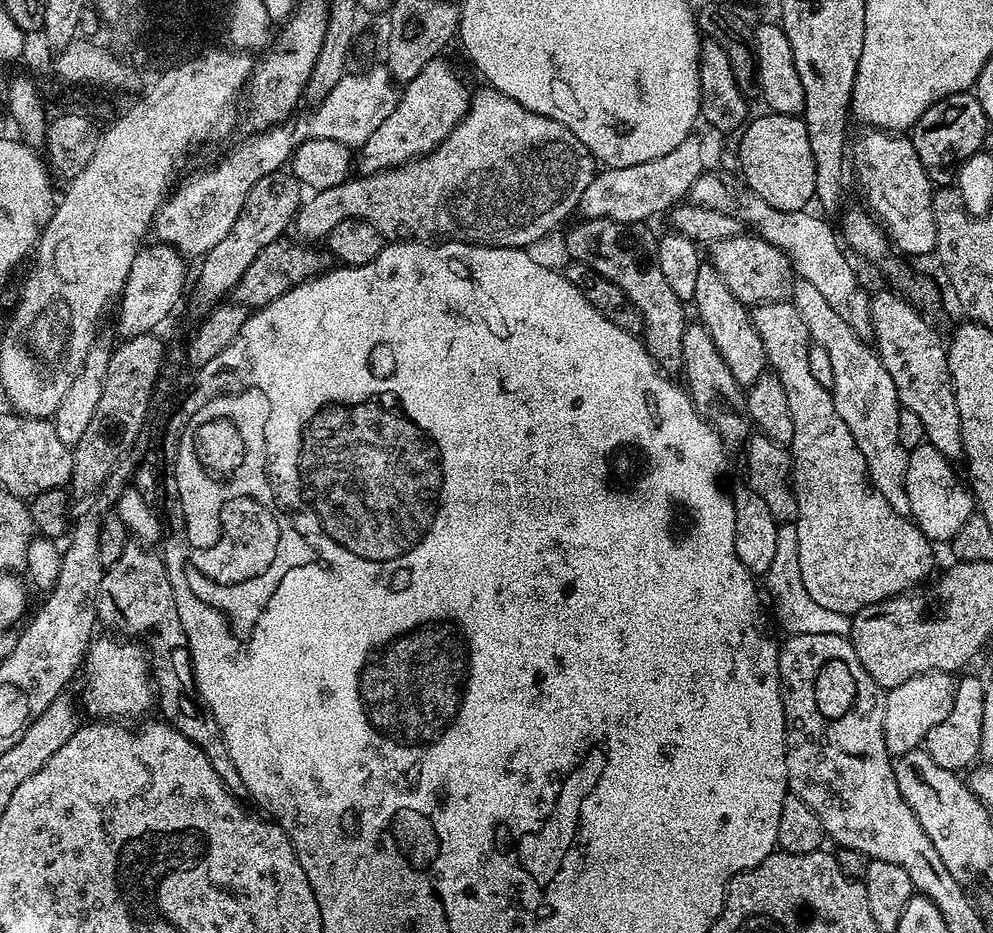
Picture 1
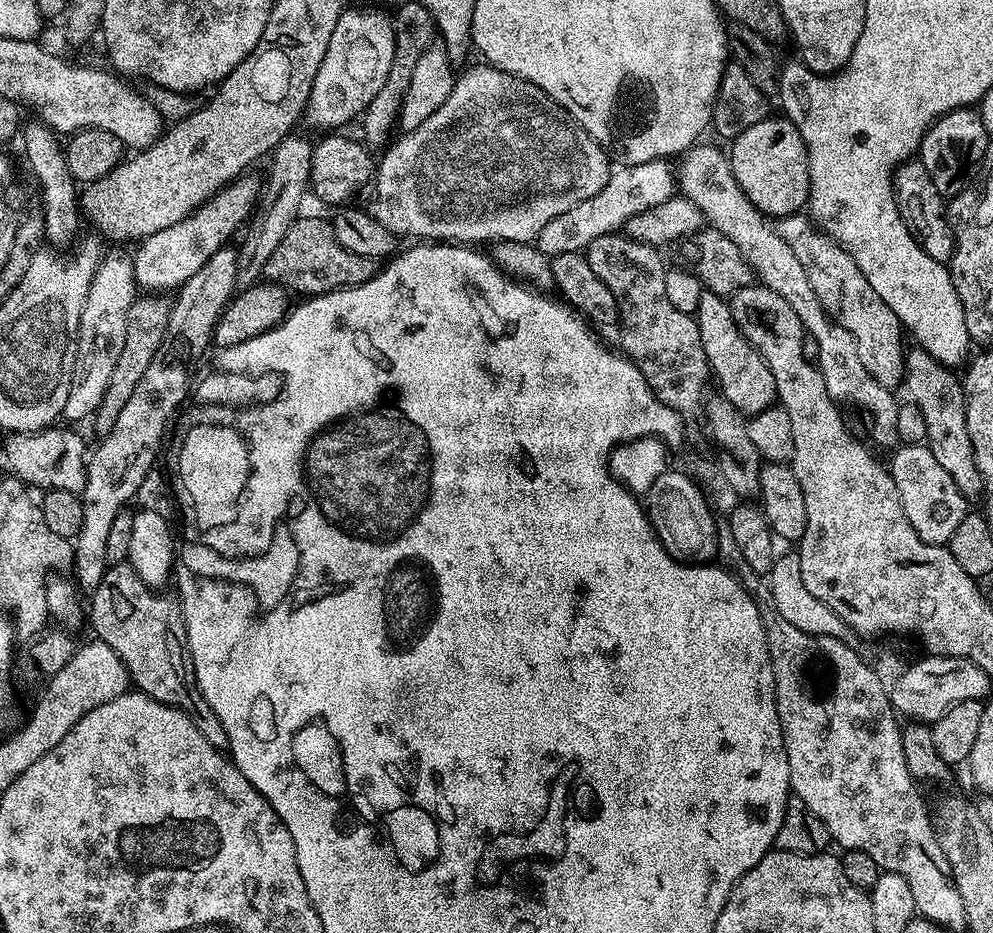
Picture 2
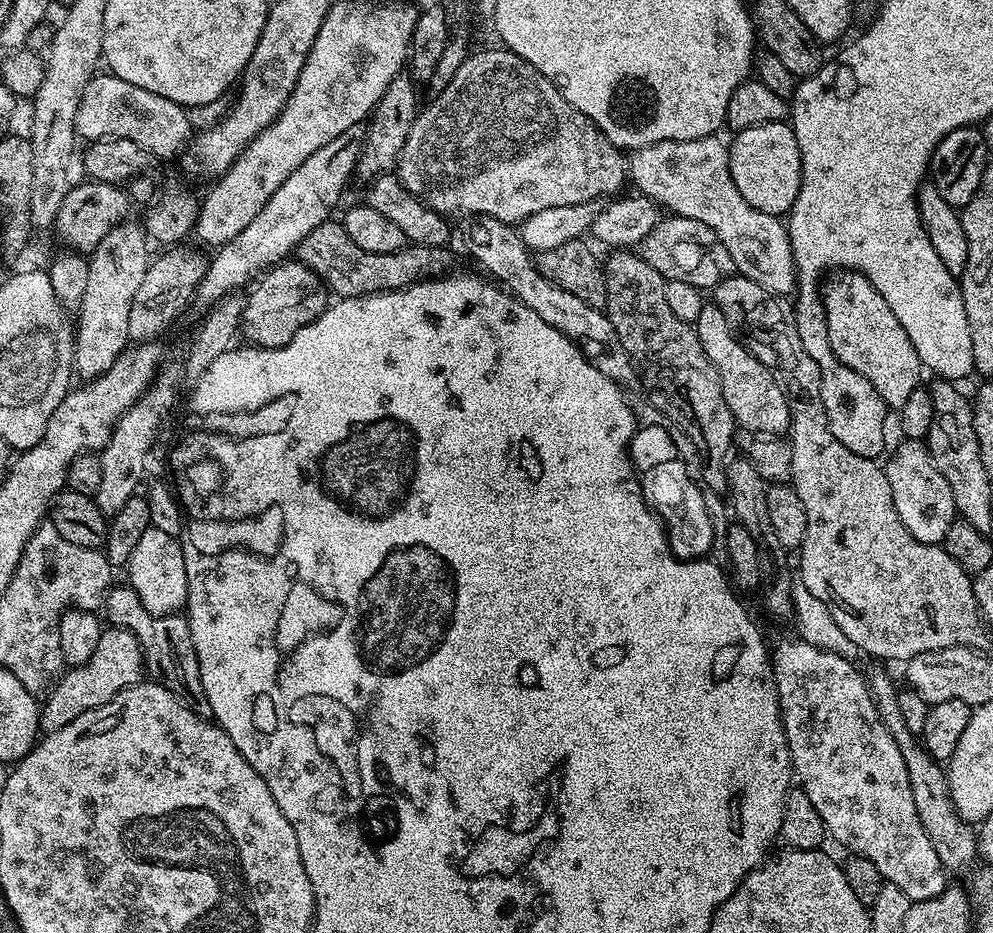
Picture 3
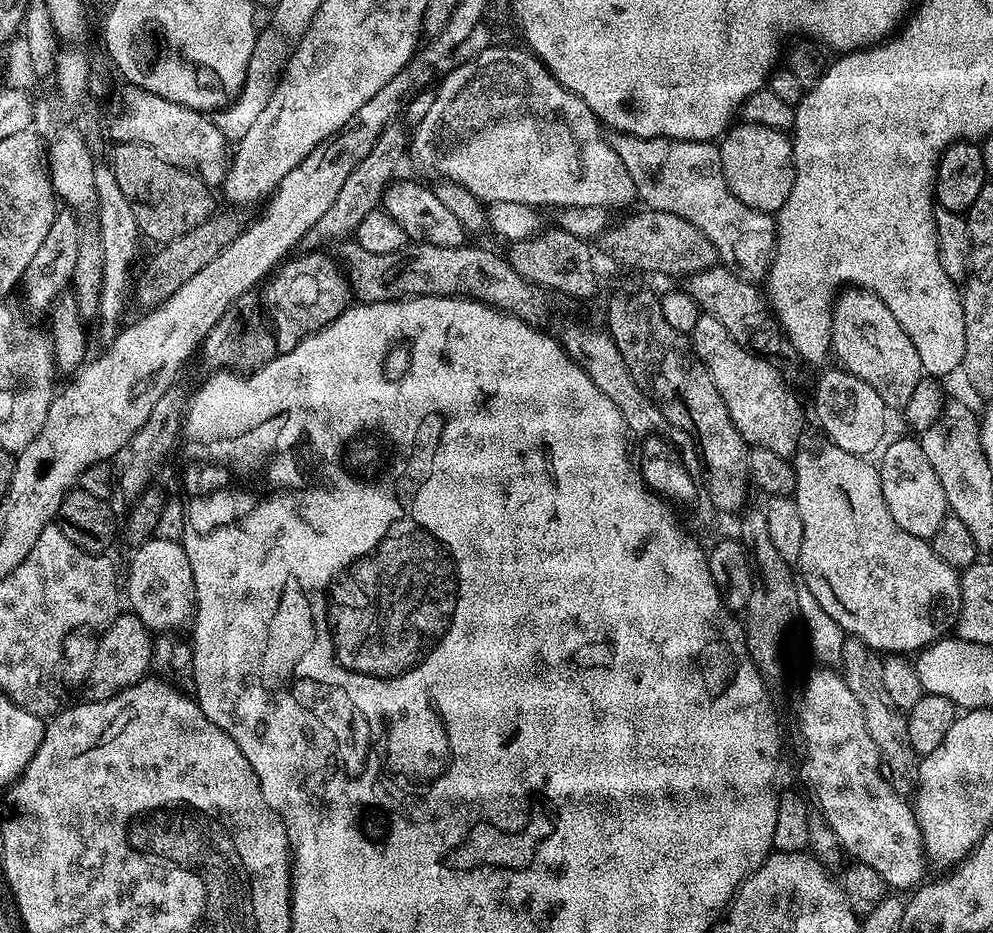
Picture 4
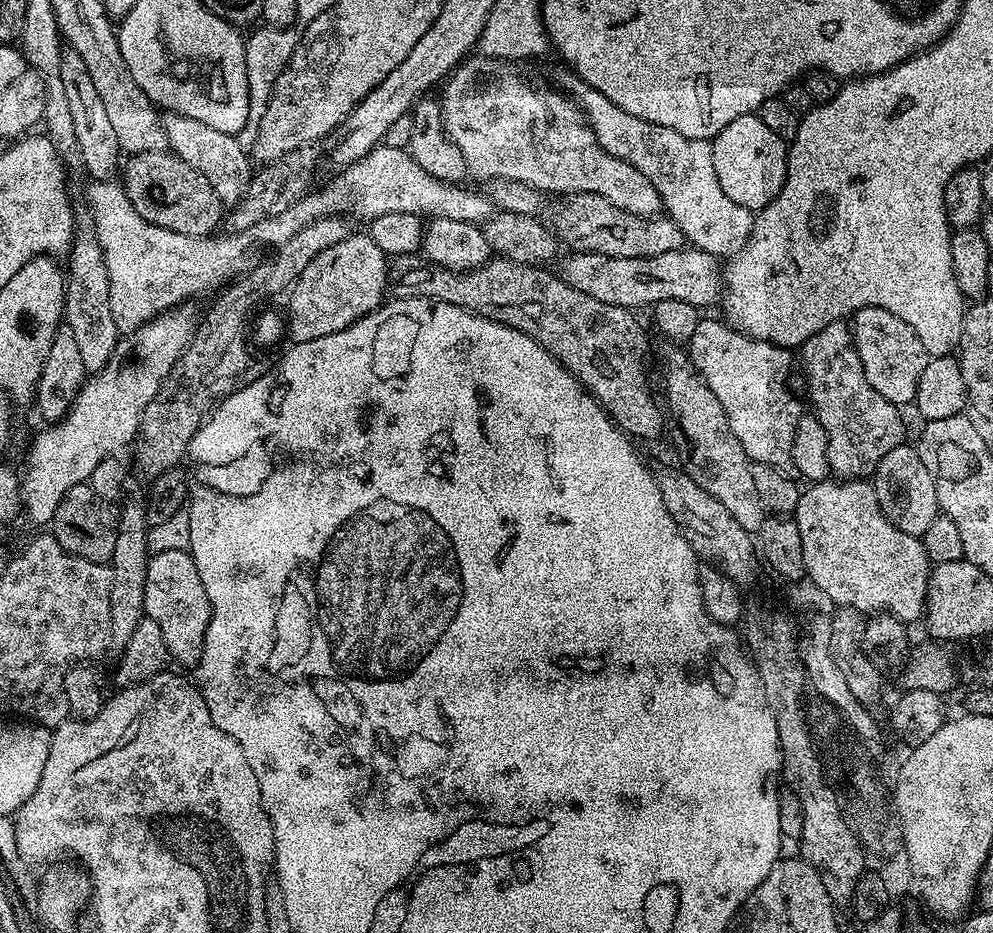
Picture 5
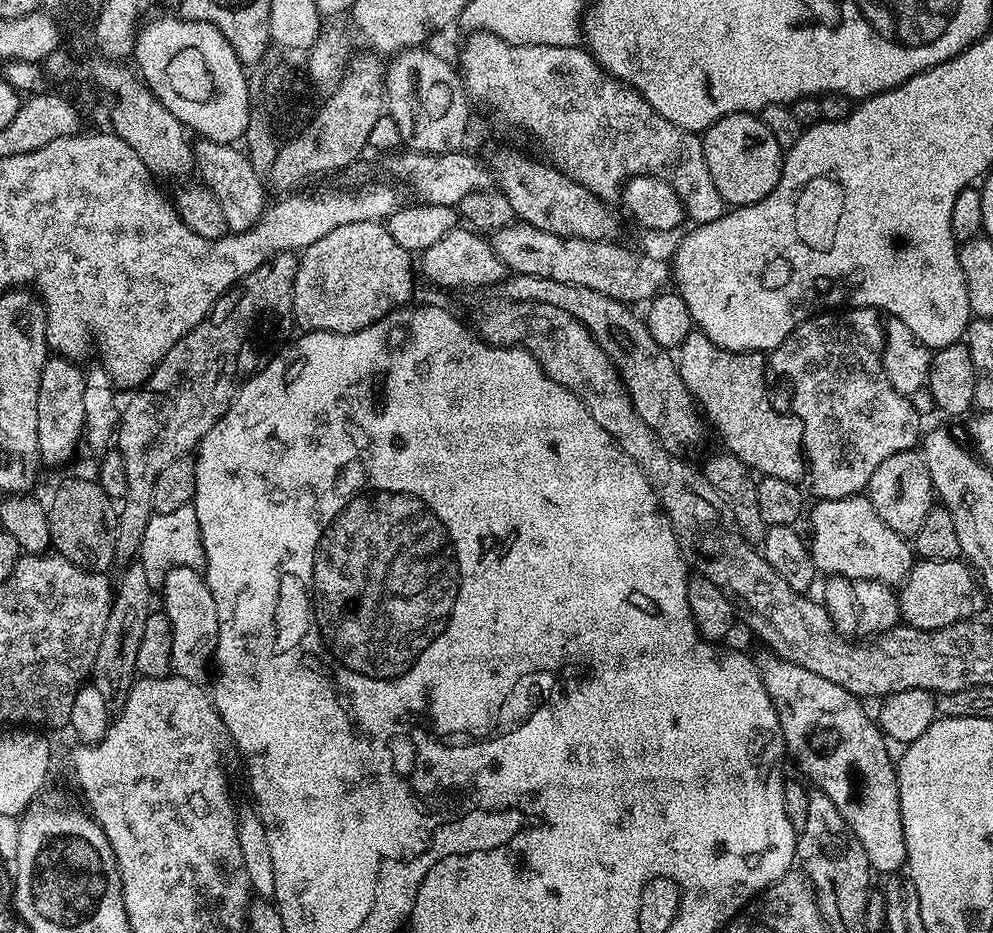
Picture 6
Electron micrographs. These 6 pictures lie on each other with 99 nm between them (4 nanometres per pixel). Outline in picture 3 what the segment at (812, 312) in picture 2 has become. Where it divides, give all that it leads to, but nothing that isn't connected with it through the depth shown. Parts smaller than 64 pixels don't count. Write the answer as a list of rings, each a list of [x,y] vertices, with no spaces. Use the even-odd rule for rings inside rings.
[[[715,135],[703,136],[697,140],[663,140],[645,148],[635,149],[630,156],[630,180],[636,183],[635,191],[656,201],[661,209],[678,216],[703,217],[703,212],[712,212],[719,204],[725,204],[728,216],[745,216],[748,227],[748,240],[760,243],[757,248],[736,245],[732,236],[723,237],[724,245],[732,249],[732,261],[739,275],[758,282],[768,292],[778,296],[791,297],[796,291],[796,267],[792,257],[792,247],[787,227],[774,216],[767,216],[744,203],[734,178],[730,178],[728,165],[728,144],[716,140]]]

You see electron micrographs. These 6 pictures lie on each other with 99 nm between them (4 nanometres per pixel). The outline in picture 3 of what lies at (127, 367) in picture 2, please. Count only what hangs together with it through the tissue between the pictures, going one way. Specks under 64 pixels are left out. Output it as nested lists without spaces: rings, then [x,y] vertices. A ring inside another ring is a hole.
[[[172,246],[160,257],[153,259],[146,270],[146,278],[142,278],[142,286],[134,294],[134,302],[130,302],[130,326],[128,339],[132,342],[152,342],[159,332],[164,332],[180,314],[180,307],[196,295],[196,287],[208,269],[209,257],[199,256],[185,246]]]

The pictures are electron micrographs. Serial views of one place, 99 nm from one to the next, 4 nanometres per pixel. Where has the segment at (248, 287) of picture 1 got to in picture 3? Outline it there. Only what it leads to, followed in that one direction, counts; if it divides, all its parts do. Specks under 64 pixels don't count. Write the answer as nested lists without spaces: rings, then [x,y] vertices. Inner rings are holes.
[[[329,218],[322,221],[294,250],[299,263],[306,265],[328,289],[333,297],[349,300],[359,296],[373,296],[379,292],[393,292],[399,288],[409,288],[421,278],[443,276],[449,271],[452,256],[447,247],[427,248],[421,244],[406,246],[394,254],[370,254],[370,250],[361,250],[346,234],[339,219]]]

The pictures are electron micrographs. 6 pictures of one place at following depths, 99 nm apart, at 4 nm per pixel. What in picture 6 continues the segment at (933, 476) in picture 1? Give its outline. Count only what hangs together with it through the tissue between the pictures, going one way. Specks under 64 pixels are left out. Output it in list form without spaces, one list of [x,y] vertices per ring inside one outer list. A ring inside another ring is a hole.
[[[911,450],[886,458],[869,478],[866,495],[874,510],[878,510],[878,518],[882,518],[890,530],[905,538],[915,537],[918,526],[922,526],[926,514],[934,507],[932,479],[923,455]]]

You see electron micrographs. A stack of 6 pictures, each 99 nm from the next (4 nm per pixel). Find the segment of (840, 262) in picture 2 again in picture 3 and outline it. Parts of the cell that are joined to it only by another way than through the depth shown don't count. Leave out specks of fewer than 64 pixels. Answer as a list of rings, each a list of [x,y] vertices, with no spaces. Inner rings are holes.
[[[832,270],[823,281],[822,299],[832,353],[847,371],[862,374],[862,378],[882,394],[882,402],[889,409],[906,406],[906,398],[921,387],[922,365],[914,342],[910,342],[906,330],[902,330],[902,322],[894,318],[894,310],[886,306],[886,298],[882,298],[860,272]]]

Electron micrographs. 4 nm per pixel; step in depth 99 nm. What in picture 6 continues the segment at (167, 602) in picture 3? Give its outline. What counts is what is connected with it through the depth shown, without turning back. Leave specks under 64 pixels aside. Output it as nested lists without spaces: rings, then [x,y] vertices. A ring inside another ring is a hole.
[[[186,566],[169,570],[162,585],[162,592],[162,610],[172,631],[172,672],[203,685],[209,679],[218,642],[218,606],[214,606],[214,594],[210,594],[210,586],[201,569]]]

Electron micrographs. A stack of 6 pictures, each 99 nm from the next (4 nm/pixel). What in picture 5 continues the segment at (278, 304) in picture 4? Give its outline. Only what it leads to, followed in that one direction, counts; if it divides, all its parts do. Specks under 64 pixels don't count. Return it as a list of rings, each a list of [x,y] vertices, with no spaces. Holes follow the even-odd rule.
[[[350,234],[338,246],[322,250],[302,270],[287,293],[288,312],[286,311],[286,336],[292,344],[314,342],[314,338],[326,338],[326,334],[338,334],[354,322],[369,316],[385,303],[384,291],[389,291],[389,257],[385,256],[367,234]]]

